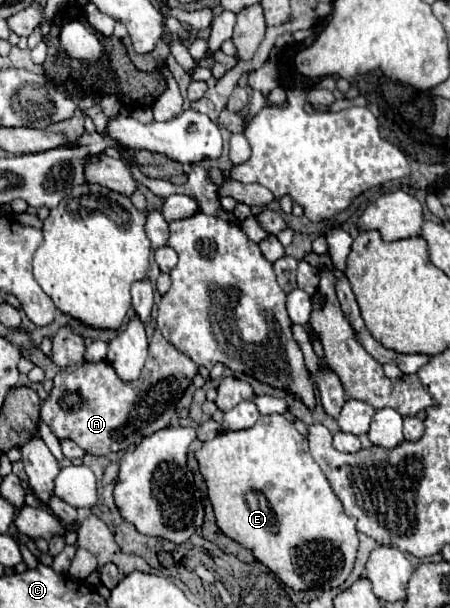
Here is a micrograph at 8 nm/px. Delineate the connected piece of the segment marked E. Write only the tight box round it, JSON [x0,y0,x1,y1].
[195,415,359,591]

